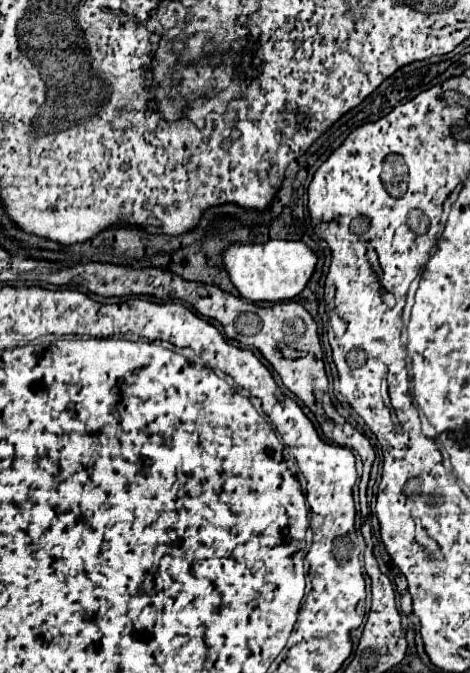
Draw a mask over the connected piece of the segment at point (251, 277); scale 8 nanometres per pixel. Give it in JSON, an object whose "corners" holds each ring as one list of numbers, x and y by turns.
{"corners":[[270,240,262,246,230,246,224,250,224,264,232,284,250,302,284,302,298,296,310,282,318,256,304,242]]}

